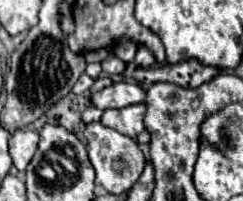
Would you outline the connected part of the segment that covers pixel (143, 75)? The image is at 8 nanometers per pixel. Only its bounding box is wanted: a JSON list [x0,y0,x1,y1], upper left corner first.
[132,60,220,88]

